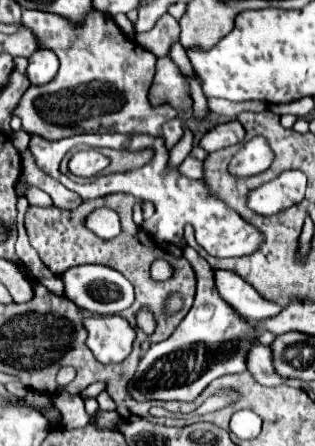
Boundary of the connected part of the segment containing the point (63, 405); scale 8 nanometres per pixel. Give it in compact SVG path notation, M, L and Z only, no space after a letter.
M58 390L52 394L52 402L62 412L62 426L66 428L84 428L90 422L90 416L84 410L84 398L80 394L68 394Z

